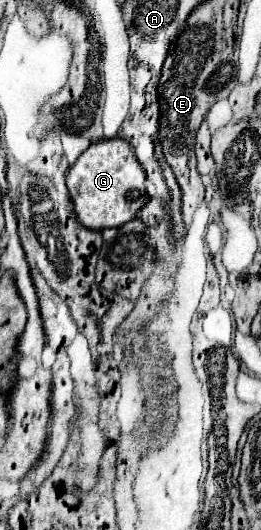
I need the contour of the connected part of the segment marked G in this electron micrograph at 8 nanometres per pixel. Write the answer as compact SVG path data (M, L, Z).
M120 138L90 144L90 148L80 154L80 158L66 176L66 184L78 220L92 230L120 228L132 218L136 218L136 214L148 202L144 180L144 170L136 160L134 150L128 142Z

